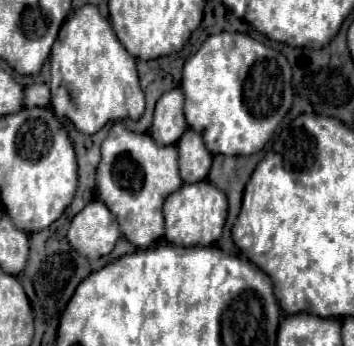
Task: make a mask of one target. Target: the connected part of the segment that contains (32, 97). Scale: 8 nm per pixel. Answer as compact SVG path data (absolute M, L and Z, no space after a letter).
M33 83L25 89L25 107L47 107L51 99L49 85Z

